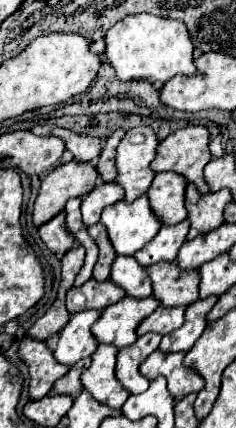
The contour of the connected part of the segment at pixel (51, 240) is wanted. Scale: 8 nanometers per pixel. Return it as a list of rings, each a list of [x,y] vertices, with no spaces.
[[[64,212],[38,228],[38,236],[52,254],[64,254],[74,246],[72,234],[64,226]]]

